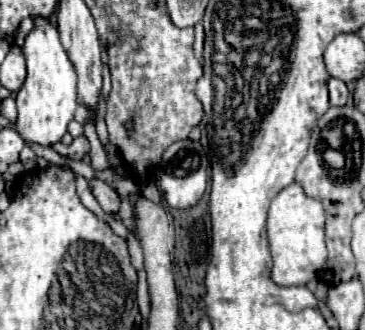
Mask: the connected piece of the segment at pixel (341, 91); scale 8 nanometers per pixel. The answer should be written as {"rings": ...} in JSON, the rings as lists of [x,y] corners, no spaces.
{"rings":[[[335,77],[329,79],[329,99],[331,99],[331,105],[345,105],[347,103],[349,89],[341,79],[335,79]]]}

